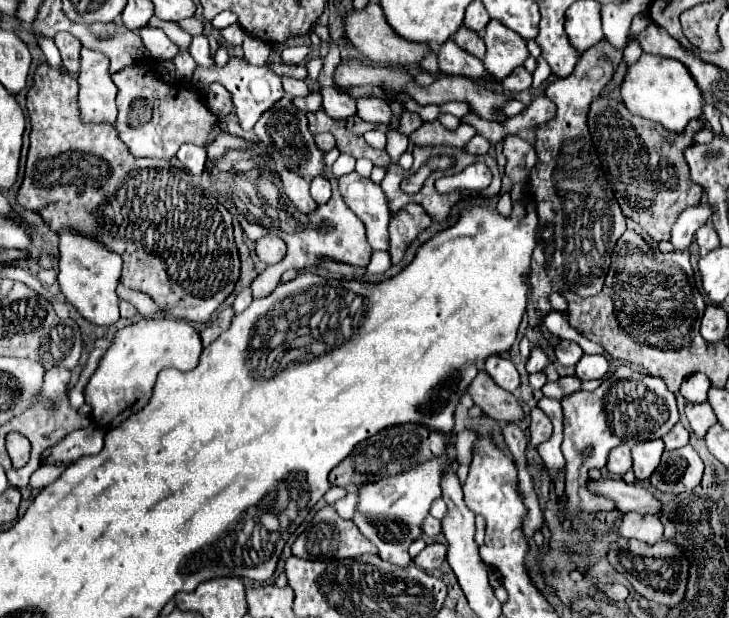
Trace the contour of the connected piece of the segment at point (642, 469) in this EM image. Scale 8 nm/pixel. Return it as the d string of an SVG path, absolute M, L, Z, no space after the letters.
M662 439L642 441L642 443L638 443L638 445L632 447L632 459L634 459L632 471L636 473L638 481L644 481L644 479L648 479L654 473L654 469L660 463L662 451L664 451Z

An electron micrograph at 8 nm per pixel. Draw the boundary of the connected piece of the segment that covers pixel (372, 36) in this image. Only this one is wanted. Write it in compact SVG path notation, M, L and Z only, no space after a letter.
M370 3L364 11L352 11L346 19L346 31L344 37L356 45L356 49L362 53L364 59L376 63L376 65L404 65L404 67L418 67L420 61L432 51L426 43L414 43L398 37L394 29L390 29L382 7L378 3Z

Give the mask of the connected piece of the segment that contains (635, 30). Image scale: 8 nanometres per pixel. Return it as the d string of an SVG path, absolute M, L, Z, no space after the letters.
M640 13L634 17L630 27L630 43L636 39L636 35L646 29L646 27L652 22L648 13Z

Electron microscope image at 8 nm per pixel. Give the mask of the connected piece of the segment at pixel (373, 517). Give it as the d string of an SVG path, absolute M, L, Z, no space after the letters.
M442 453L414 469L396 473L394 477L384 477L370 485L358 487L358 509L352 517L354 525L378 547L378 555L394 565L410 565L408 547L422 535L422 521L428 517L430 507L442 497L442 473L446 473L448 455Z

